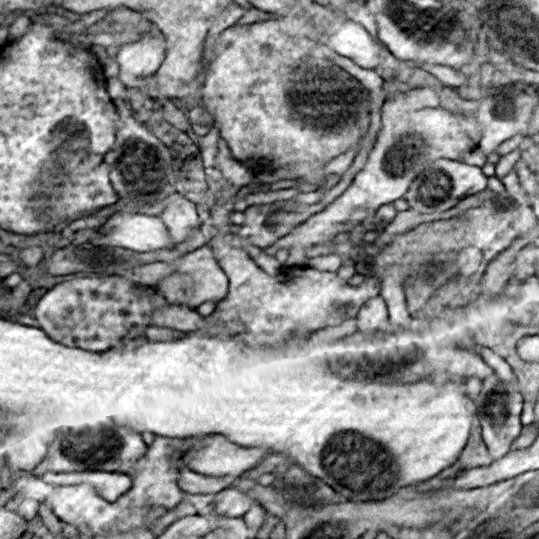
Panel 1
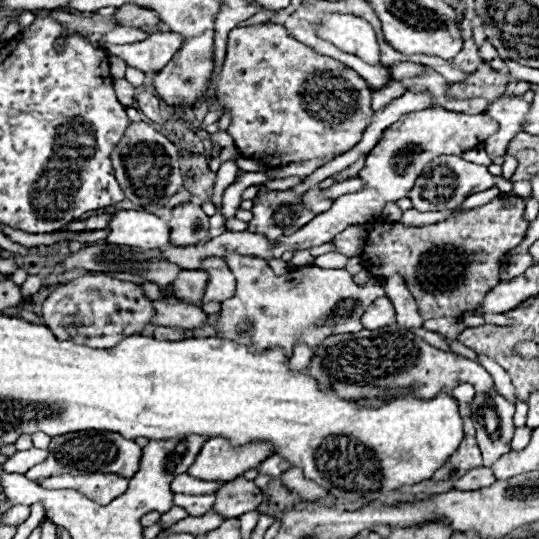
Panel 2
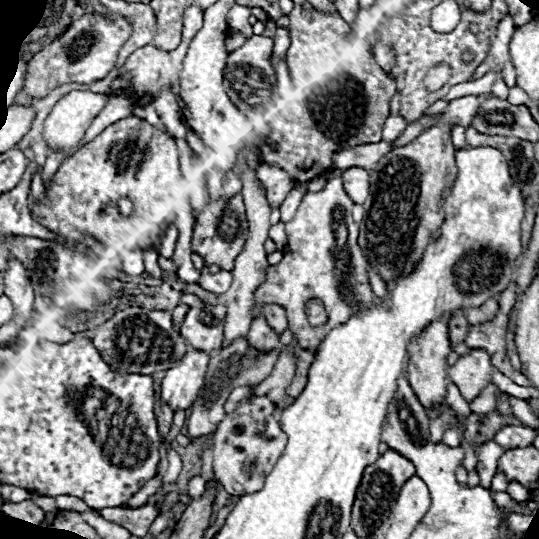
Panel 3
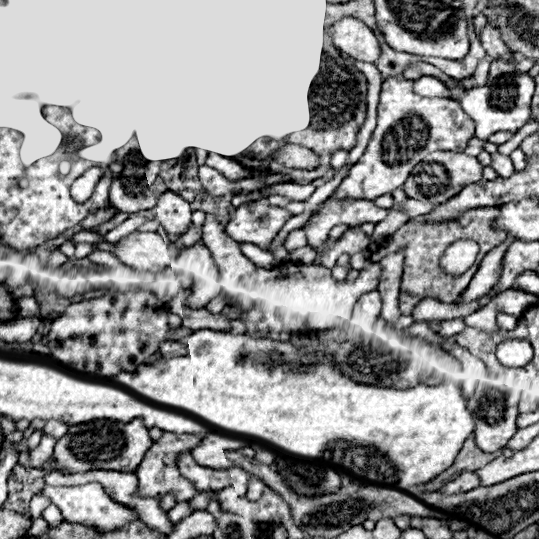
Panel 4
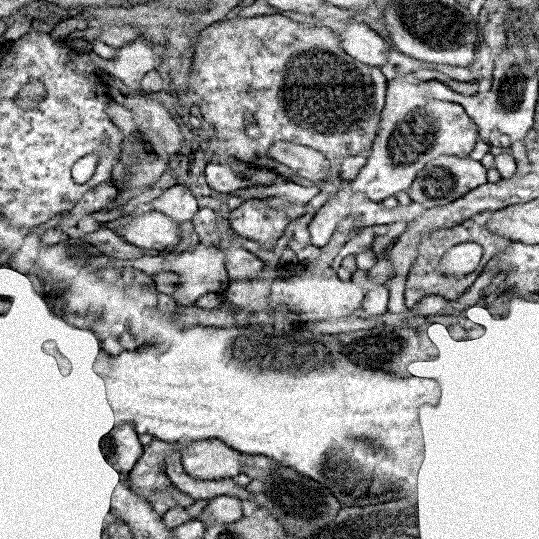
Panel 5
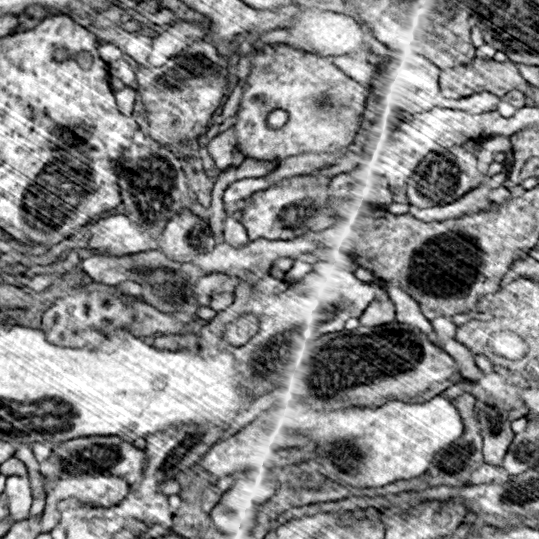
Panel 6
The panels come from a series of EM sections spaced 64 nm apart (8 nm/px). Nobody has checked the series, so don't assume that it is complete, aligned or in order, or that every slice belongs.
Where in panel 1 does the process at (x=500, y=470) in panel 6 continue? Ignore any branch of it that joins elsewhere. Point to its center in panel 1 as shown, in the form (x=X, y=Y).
(x=478, y=478)

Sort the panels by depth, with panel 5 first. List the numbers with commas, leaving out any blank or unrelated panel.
5, 4, 1, 2, 3, 6

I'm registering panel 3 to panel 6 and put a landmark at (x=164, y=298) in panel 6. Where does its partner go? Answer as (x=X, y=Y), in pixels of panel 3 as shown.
(x=256, y=371)

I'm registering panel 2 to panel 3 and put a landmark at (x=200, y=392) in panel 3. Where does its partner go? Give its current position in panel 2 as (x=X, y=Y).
(x=126, y=249)

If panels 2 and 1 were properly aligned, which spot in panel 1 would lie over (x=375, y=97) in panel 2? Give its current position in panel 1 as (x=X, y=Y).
(x=368, y=99)

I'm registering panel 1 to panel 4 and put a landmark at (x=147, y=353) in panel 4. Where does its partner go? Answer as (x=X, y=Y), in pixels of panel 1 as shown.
(x=134, y=334)

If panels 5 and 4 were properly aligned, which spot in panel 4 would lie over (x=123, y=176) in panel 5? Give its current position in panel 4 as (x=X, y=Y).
(x=121, y=196)

